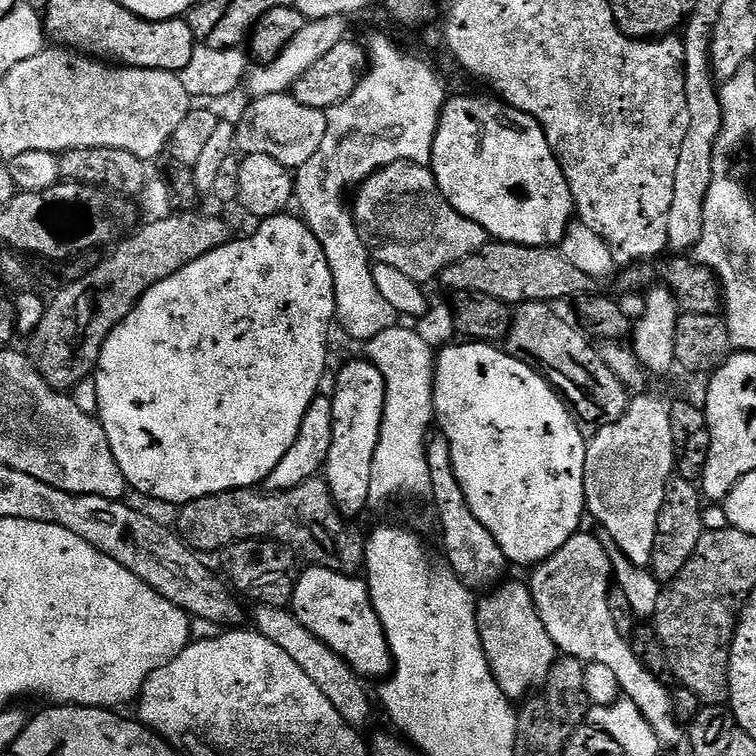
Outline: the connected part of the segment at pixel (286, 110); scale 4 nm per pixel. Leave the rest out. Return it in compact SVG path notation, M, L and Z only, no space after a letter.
M291 94L258 96L251 103L236 124L235 147L244 156L266 154L266 158L282 162L282 166L289 170L298 169L314 158L315 152L322 146L322 138L326 138L328 113L325 109L302 106L302 102L295 100Z

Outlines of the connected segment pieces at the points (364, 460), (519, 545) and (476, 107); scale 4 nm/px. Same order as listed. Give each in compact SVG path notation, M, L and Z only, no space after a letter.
M361 358L352 360L340 368L336 376L336 385L330 389L332 409L334 410L334 438L330 454L322 469L323 479L328 482L328 489L338 509L346 518L356 518L364 507L370 504L370 470L374 470L374 450L378 450L378 438L382 434L382 418L386 406L386 382L371 360Z
M451 342L434 356L432 410L439 431L450 446L454 478L466 494L466 502L490 530L502 550L505 561L535 566L548 560L586 520L584 502L585 433L566 410L558 394L530 366L518 362L503 347L479 342Z
M488 96L445 99L436 127L430 165L440 193L454 210L458 210L458 214L478 222L478 226L487 230L493 241L535 248L559 245L568 225L574 220L572 195L564 169L556 161L550 142L546 142L546 134L535 118L499 98Z

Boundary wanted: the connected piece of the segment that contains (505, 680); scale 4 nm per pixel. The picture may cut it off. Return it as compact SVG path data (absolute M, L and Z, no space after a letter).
M510 580L497 584L479 597L476 621L478 634L482 638L482 650L494 674L494 682L498 682L502 694L509 700L520 702L543 685L556 665L558 649L554 638L546 634L542 618L538 618L531 587L527 583L519 584L516 580Z

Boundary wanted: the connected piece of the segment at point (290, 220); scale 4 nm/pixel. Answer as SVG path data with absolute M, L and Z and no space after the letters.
M288 215L261 219L260 229L253 236L245 240L233 238L218 250L210 250L210 254L190 262L190 266L178 270L178 274L150 286L134 310L130 310L110 338L106 338L94 373L100 407L98 419L106 430L114 462L118 462L124 481L133 493L141 492L152 500L165 500L168 504L183 506L191 500L226 490L256 488L263 485L274 466L282 462L282 454L294 446L294 438L298 438L298 426L302 426L302 418L306 418L310 402L321 391L320 383L328 368L328 327L336 320L336 299L332 271L318 238L314 238L299 215Z

